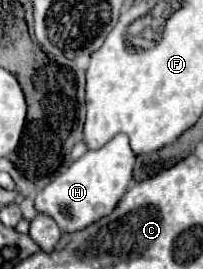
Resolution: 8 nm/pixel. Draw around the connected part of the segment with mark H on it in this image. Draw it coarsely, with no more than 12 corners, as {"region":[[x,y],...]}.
{"region":[[126,134],[58,174],[34,208],[62,232],[114,210],[132,182]]}

